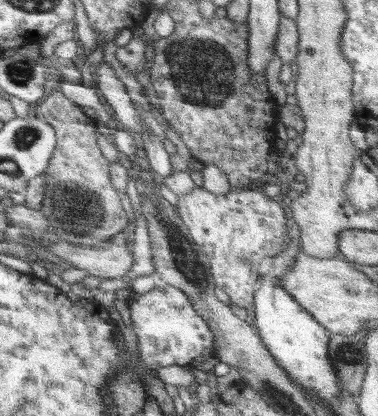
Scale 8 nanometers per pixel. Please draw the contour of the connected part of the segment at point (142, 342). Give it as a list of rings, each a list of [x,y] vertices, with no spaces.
[[[158,283],[153,291],[143,296],[134,294],[132,298],[128,299],[130,319],[132,328],[138,335],[138,349],[142,359],[140,363],[142,367],[146,365],[148,373],[156,373],[160,366],[190,364],[206,349],[211,349],[215,353],[214,336],[208,324],[194,311],[190,300],[180,289]]]

